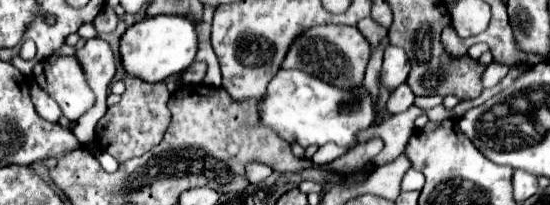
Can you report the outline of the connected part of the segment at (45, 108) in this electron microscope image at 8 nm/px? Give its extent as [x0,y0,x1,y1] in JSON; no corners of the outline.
[30,83,62,123]

